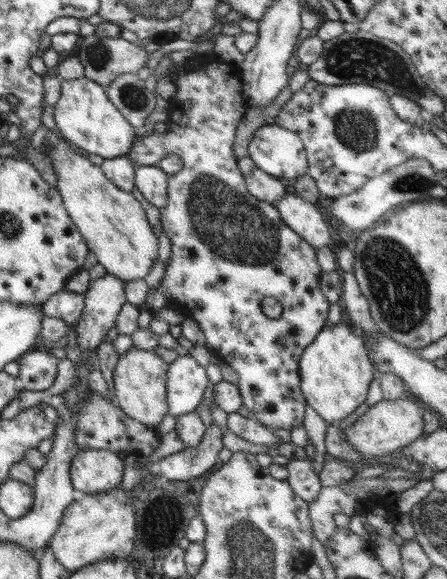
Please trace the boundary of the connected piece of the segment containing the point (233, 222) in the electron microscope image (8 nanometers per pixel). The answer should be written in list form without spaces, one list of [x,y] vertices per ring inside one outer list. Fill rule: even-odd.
[[[191,60],[191,62],[183,62],[171,72],[168,77],[174,82],[177,90],[173,96],[172,104],[176,107],[176,113],[171,117],[170,123],[174,127],[168,128],[164,133],[151,133],[144,137],[138,134],[132,142],[130,151],[127,157],[134,158],[141,166],[151,166],[157,160],[163,158],[172,152],[178,154],[180,160],[183,161],[182,169],[177,174],[170,175],[168,178],[168,199],[167,204],[160,210],[160,221],[164,232],[166,232],[169,240],[171,240],[171,258],[166,264],[165,272],[162,280],[156,289],[148,289],[146,303],[139,306],[141,309],[147,309],[150,313],[154,310],[161,310],[169,302],[177,302],[181,306],[185,306],[189,310],[189,314],[193,320],[199,323],[203,330],[206,344],[205,346],[211,351],[221,362],[228,364],[238,374],[239,382],[236,384],[242,397],[242,404],[254,415],[261,425],[273,430],[293,430],[301,427],[304,421],[305,407],[307,404],[300,390],[300,378],[298,364],[303,350],[315,340],[315,337],[326,324],[329,314],[330,302],[322,293],[320,287],[320,275],[322,274],[321,267],[317,262],[316,250],[306,241],[303,240],[292,228],[289,228],[280,217],[280,212],[271,204],[265,201],[256,199],[246,188],[243,180],[243,175],[238,167],[237,157],[233,151],[233,141],[235,138],[235,130],[246,114],[248,104],[244,94],[241,94],[241,86],[229,86],[227,78],[229,74],[223,72],[213,72],[211,64],[203,64],[199,60]],[[265,296],[273,296],[281,302],[283,312],[279,319],[269,318],[261,309],[261,301]]]

